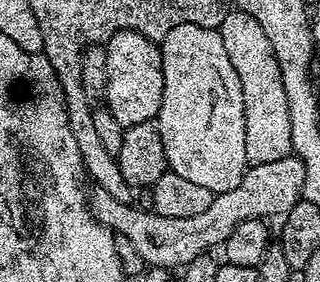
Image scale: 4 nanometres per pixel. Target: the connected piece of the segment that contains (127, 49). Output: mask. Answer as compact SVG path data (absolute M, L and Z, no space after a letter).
M119 30L110 39L108 52L103 56L103 71L104 67L105 101L109 104L114 123L127 130L139 123L152 122L163 103L163 73L158 42L135 30Z

